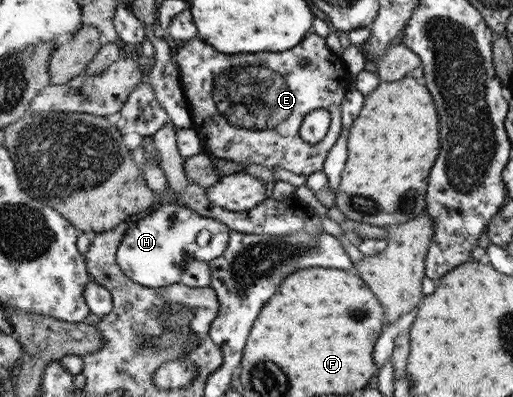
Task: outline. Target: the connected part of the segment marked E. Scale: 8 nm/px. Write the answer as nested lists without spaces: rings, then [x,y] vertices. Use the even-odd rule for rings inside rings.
[[[309,33],[297,47],[283,53],[261,53],[259,59],[257,53],[223,55],[207,43],[203,43],[203,39],[199,37],[173,49],[183,93],[190,107],[193,121],[191,128],[197,132],[200,140],[204,141],[207,151],[213,157],[242,163],[245,166],[257,163],[270,170],[281,167],[303,176],[323,171],[327,154],[341,133],[342,101],[355,80],[347,71],[347,65],[342,58],[329,49],[323,37]],[[317,109],[326,110],[330,114],[330,126],[323,141],[311,145],[301,139],[299,129],[304,118]]]

